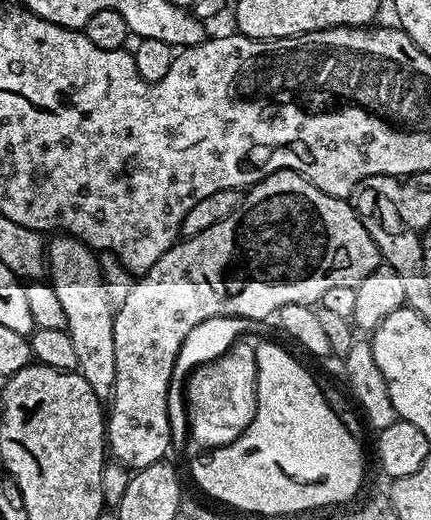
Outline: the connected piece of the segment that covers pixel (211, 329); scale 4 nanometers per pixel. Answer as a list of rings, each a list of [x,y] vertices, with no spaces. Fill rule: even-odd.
[[[212,317],[202,321],[190,331],[189,336],[182,343],[179,350],[178,360],[174,365],[174,373],[170,379],[170,389],[167,390],[167,415],[171,427],[171,439],[173,452],[182,450],[188,445],[187,434],[187,406],[186,406],[186,384],[193,367],[208,363],[217,359],[226,352],[242,336],[244,337],[268,337],[272,331],[273,324],[267,319],[236,318],[236,317]],[[244,334],[244,335],[241,335]],[[260,335],[260,336],[252,336]]]

